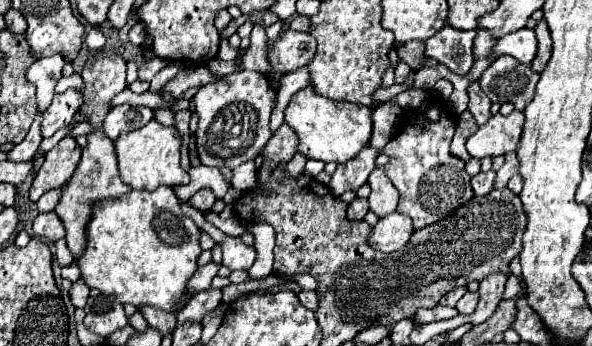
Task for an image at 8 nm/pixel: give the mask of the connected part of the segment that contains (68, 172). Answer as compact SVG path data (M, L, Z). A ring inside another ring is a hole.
M70 135L64 137L54 149L50 149L46 153L46 161L42 169L34 177L34 183L30 187L30 199L38 201L42 193L62 187L76 171L78 161L80 161L80 151L82 149Z

